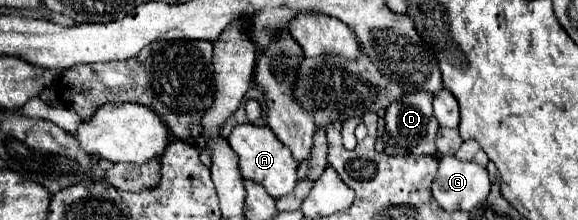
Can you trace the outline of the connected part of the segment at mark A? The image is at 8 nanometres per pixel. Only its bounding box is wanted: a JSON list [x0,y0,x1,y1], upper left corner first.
[227,124,297,198]

